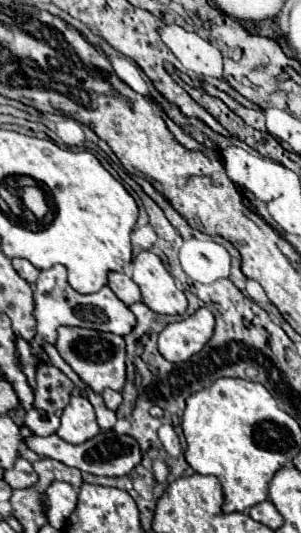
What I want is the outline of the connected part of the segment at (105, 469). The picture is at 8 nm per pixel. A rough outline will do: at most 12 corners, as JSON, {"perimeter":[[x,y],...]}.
{"perimeter":[[22,425],[42,457],[102,477],[124,477],[144,453],[130,435],[100,431],[68,445]]}

